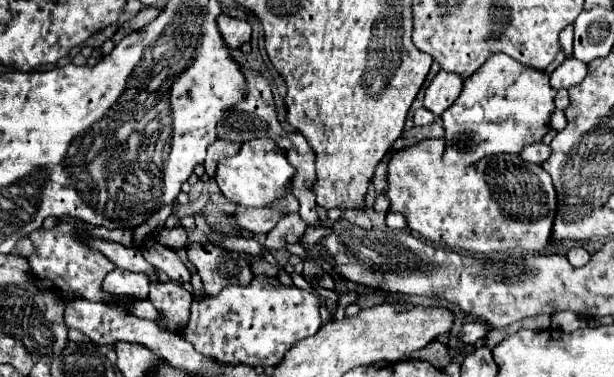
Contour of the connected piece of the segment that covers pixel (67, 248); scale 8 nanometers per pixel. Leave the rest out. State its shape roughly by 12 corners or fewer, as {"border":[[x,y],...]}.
{"border":[[62,218],[36,230],[28,262],[62,298],[120,302],[102,292],[114,264],[78,232],[132,246],[130,228]]}

